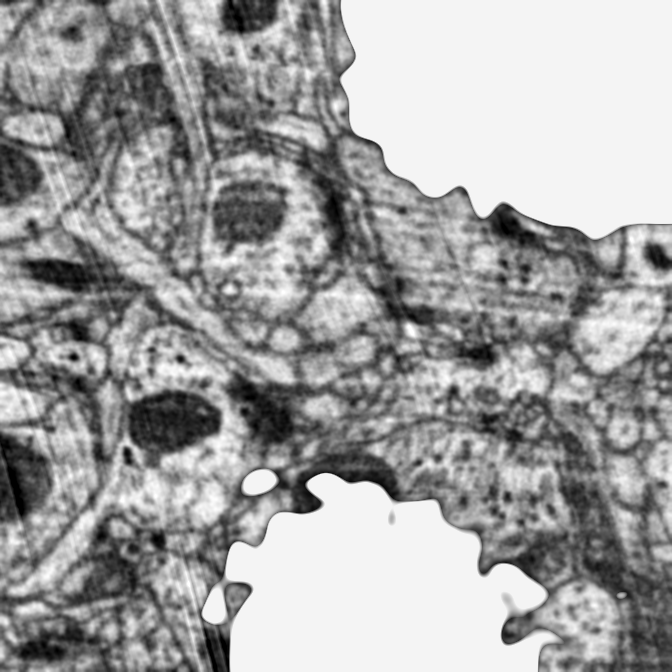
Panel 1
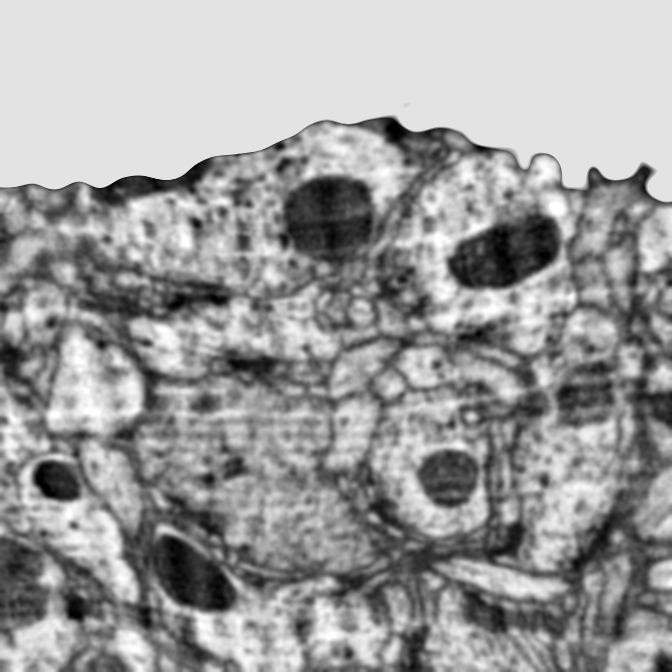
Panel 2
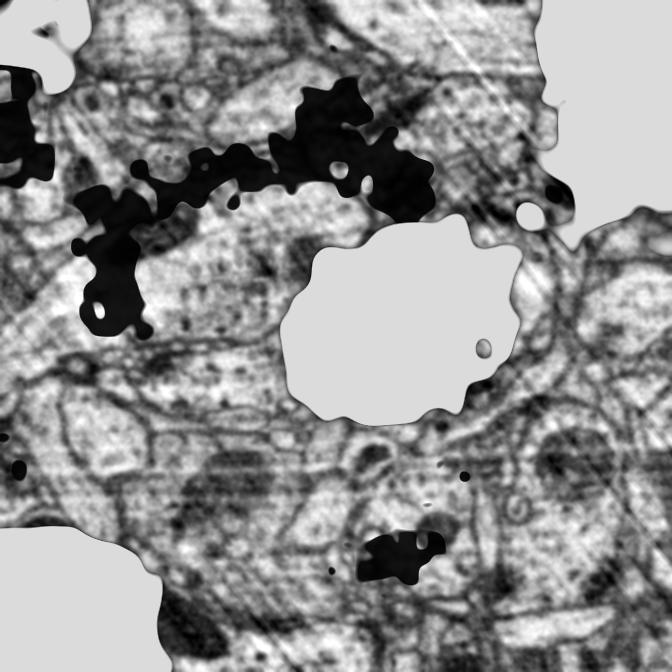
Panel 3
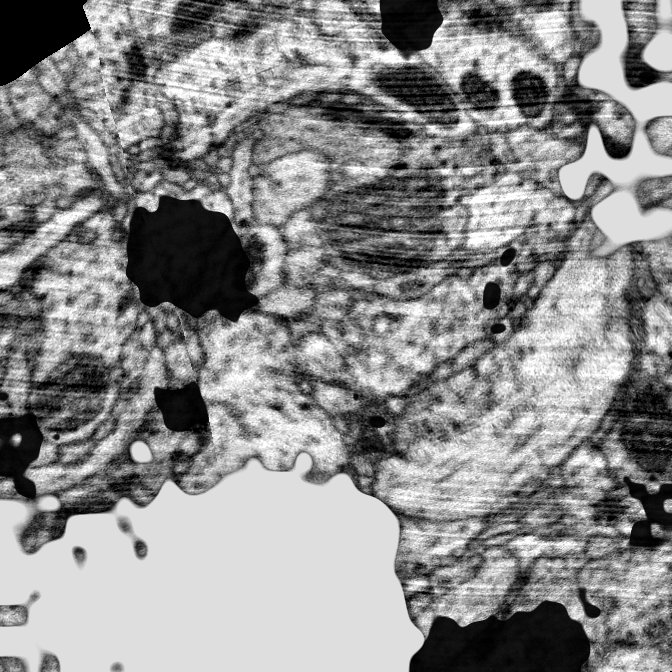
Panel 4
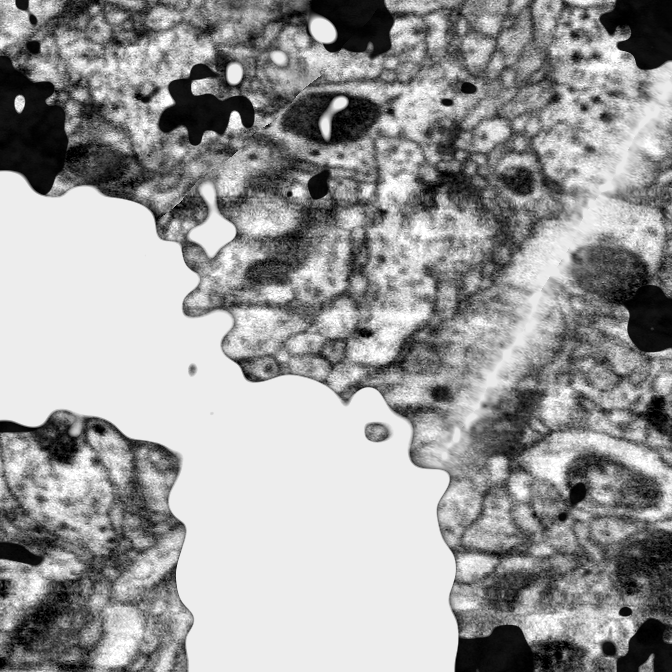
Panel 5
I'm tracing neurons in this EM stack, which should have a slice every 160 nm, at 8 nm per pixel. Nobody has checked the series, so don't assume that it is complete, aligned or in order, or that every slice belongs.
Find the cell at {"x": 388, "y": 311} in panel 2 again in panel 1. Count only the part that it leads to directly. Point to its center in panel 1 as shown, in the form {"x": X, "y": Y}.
{"x": 91, "y": 220}

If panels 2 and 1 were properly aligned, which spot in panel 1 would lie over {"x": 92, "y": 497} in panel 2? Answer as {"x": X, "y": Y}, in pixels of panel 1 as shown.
{"x": 625, "y": 238}

